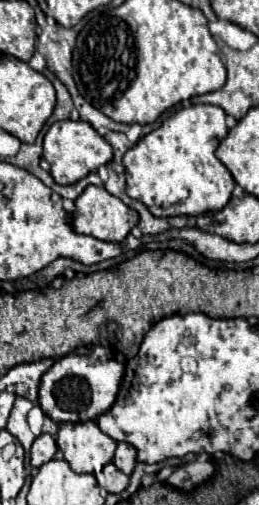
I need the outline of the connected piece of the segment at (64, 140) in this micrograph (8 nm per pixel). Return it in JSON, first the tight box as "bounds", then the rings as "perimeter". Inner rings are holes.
{"bounds":[43,120,113,184],"perimeter":[[[63,120],[55,122],[43,140],[43,158],[51,164],[51,176],[57,184],[75,184],[81,178],[95,172],[101,164],[109,164],[113,160],[113,148],[107,144],[103,136],[99,136],[91,124],[83,120]]]}

